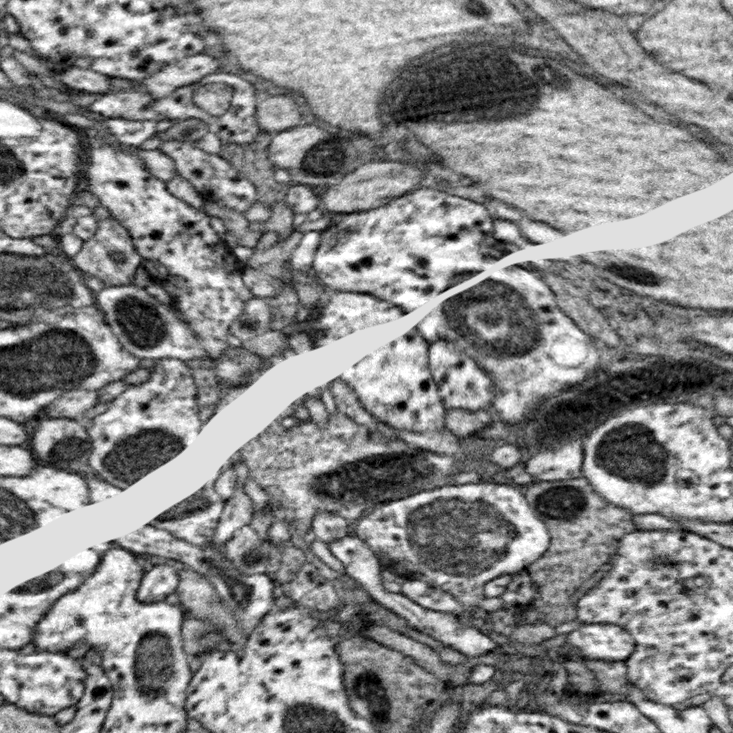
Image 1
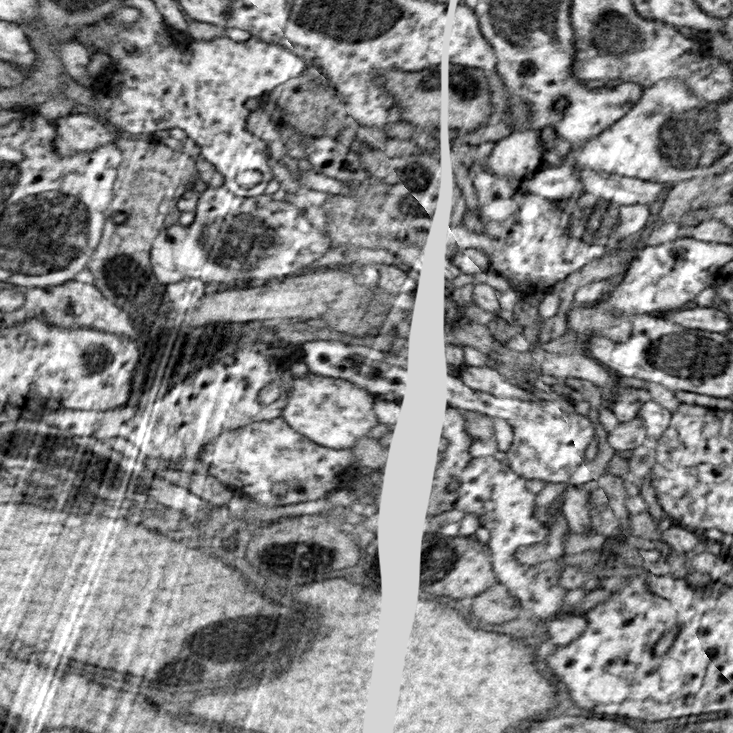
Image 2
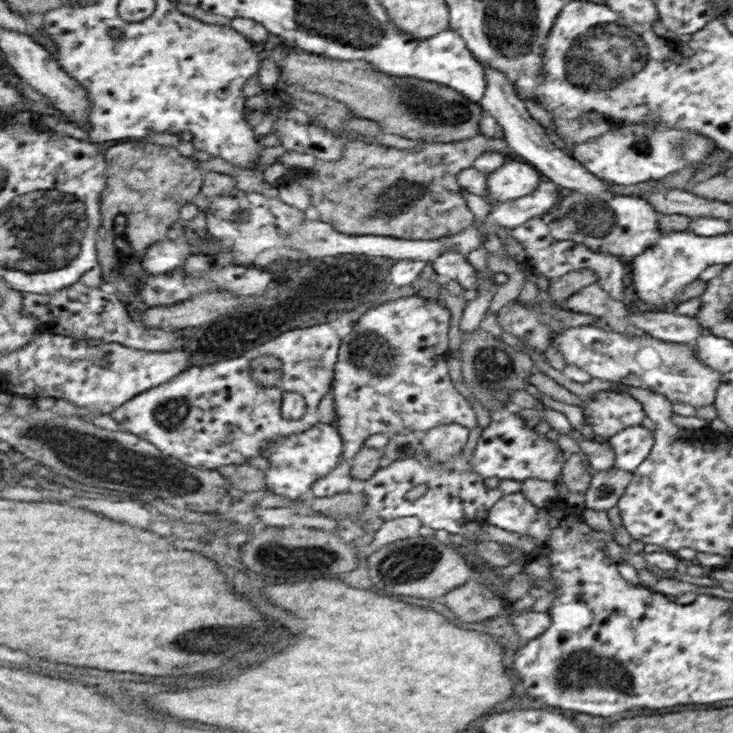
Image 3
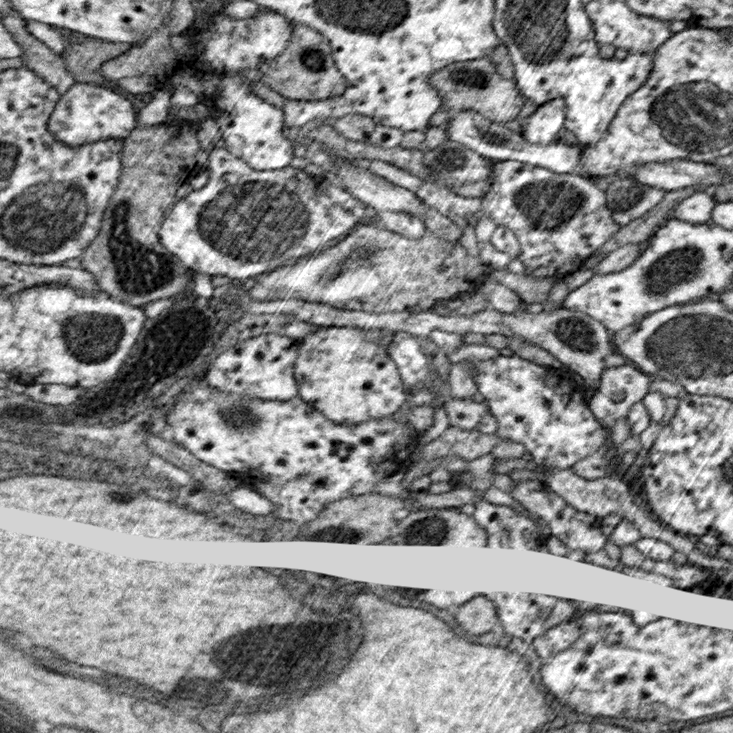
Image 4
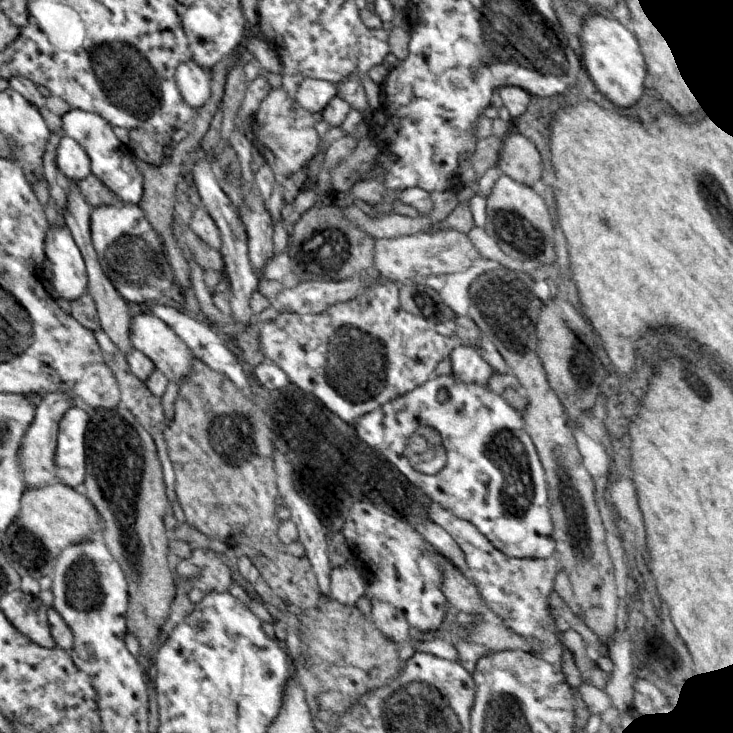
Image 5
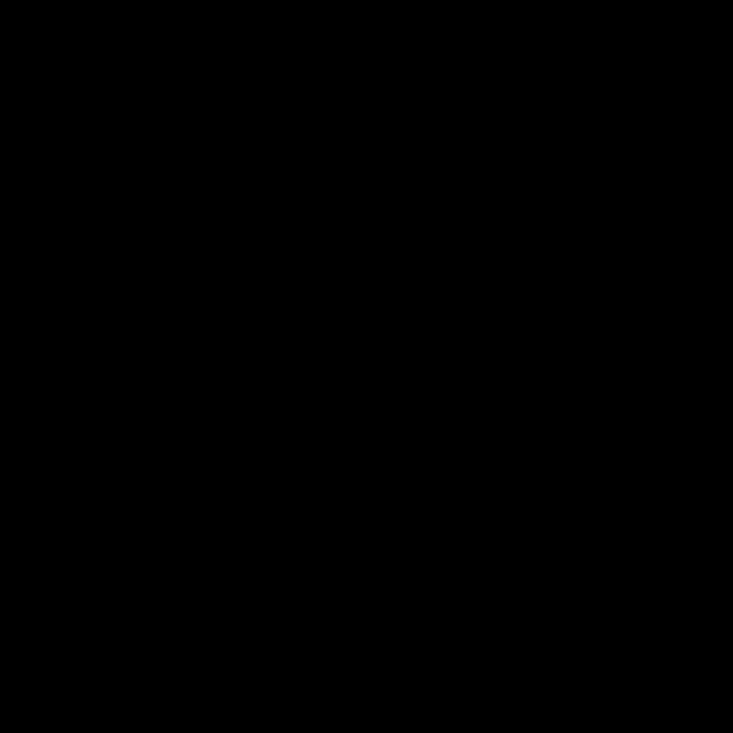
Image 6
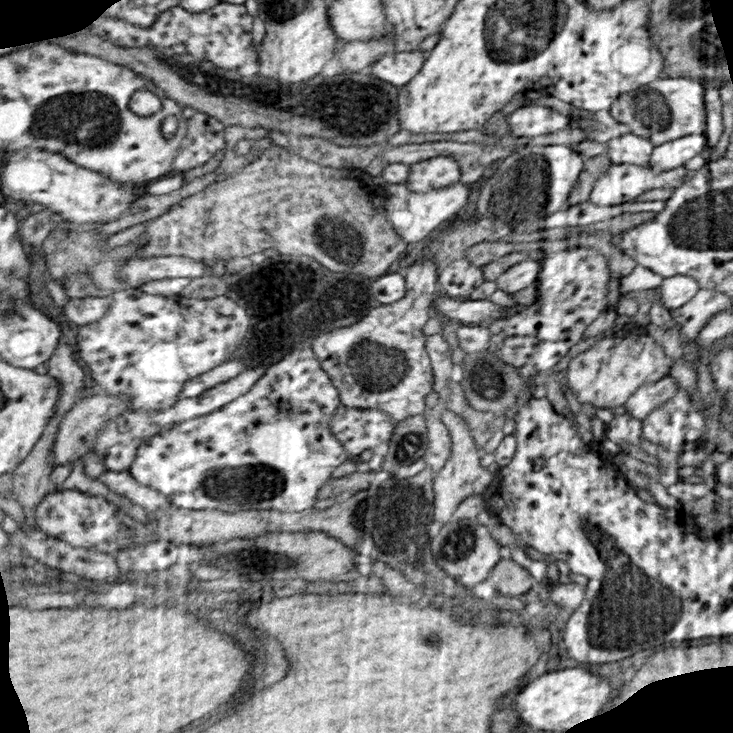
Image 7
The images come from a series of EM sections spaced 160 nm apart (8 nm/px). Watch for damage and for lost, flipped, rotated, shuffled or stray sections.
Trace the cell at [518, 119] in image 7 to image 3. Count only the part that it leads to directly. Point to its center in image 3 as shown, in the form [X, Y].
[635, 154]

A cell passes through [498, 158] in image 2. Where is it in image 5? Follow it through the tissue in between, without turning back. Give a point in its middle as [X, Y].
[169, 353]

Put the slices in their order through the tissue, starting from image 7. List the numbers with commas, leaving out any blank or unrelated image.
7, 5, 3, 2, 4, 1

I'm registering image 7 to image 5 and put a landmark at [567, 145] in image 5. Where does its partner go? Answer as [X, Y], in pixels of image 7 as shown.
[519, 626]

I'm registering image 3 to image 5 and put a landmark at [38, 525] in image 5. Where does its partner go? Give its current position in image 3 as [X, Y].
[398, 3]

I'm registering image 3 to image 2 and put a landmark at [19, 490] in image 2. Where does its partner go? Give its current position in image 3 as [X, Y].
[20, 472]

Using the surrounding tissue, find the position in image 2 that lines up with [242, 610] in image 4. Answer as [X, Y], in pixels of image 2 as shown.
[234, 600]

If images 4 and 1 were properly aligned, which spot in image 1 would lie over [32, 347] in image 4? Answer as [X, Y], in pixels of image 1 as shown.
[694, 452]

